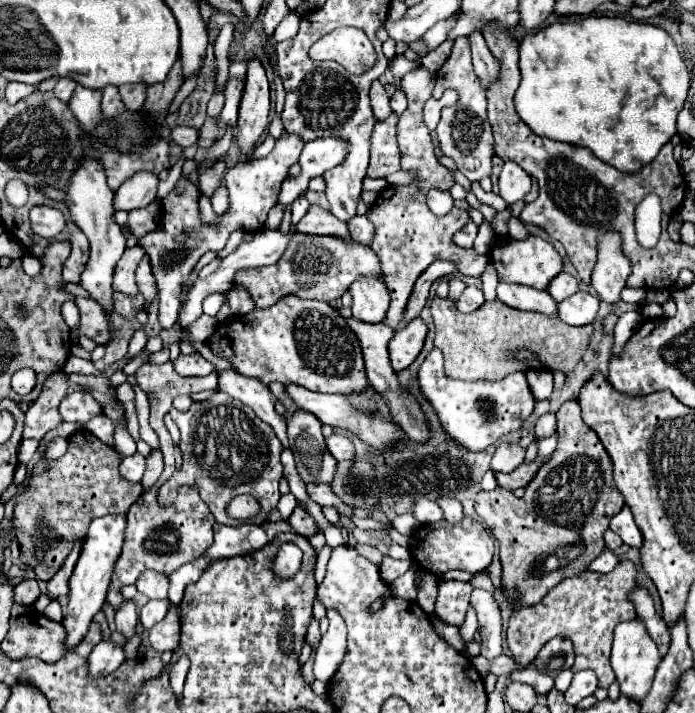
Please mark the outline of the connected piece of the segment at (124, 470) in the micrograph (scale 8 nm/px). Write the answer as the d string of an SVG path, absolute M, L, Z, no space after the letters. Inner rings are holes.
M140 452L126 456L120 462L120 474L130 482L140 482L144 470L146 470L146 458Z

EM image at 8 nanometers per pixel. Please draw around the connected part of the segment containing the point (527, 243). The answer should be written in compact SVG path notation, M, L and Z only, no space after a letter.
M498 236L498 244L490 252L490 264L498 272L500 280L518 282L536 290L546 290L548 282L562 272L562 258L558 250L540 236L528 236L526 240L510 240L506 236Z

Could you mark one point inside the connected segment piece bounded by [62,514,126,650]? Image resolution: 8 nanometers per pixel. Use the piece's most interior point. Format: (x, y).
(102, 546)

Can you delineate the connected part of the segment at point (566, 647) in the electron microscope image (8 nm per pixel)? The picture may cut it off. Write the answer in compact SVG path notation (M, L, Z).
M552 638L536 656L536 666L540 672L556 678L562 670L574 664L574 648L568 638Z

